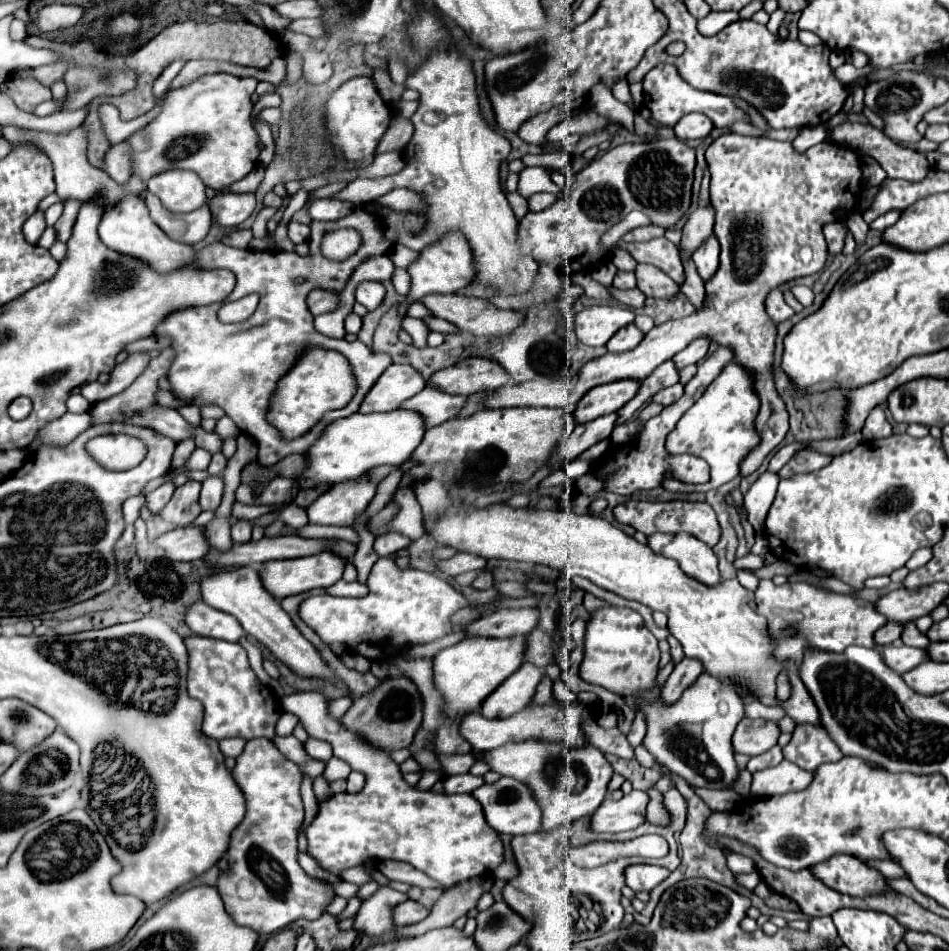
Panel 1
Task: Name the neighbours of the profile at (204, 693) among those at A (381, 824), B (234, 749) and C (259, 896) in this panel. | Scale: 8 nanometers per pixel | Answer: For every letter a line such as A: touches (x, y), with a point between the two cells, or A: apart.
A: touches (280, 705)
B: touches (233, 737)
C: touches (260, 737)

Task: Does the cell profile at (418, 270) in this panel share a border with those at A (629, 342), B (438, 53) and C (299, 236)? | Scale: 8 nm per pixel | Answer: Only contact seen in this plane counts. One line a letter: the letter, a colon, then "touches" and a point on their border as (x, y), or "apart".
A: apart
B: touches (468, 245)
C: apart

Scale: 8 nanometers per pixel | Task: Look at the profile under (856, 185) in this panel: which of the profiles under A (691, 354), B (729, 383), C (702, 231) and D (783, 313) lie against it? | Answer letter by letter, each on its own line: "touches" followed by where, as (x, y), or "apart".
A: touches (690, 342)
B: touches (756, 412)
C: touches (715, 217)
D: touches (766, 308)

